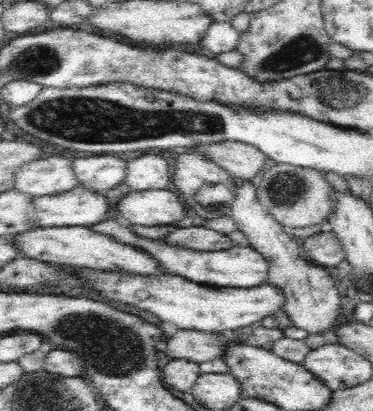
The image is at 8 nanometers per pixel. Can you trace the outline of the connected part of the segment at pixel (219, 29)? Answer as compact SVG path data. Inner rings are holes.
M214 20L206 30L201 46L206 54L215 56L238 49L239 32L230 22Z

